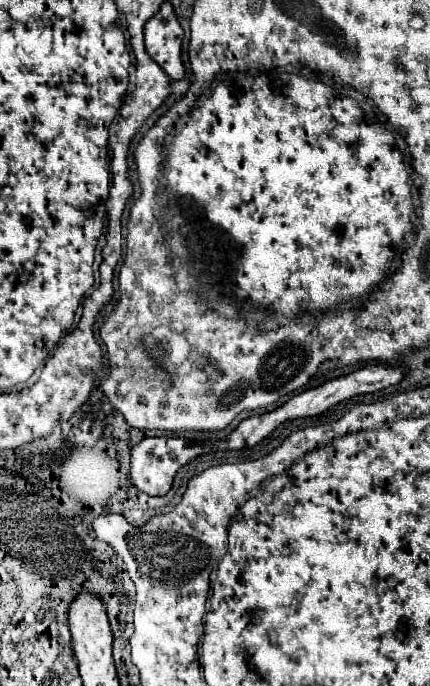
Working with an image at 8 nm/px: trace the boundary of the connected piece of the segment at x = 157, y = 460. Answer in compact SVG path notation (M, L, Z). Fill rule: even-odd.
M162 436L162 438L144 438L140 444L136 444L132 448L132 458L130 458L130 478L132 484L150 494L150 496L164 496L170 488L172 488L172 480L174 474L180 466L184 466L186 462L190 462L192 458L208 452L212 448L212 444L191 444L190 440L182 436Z

